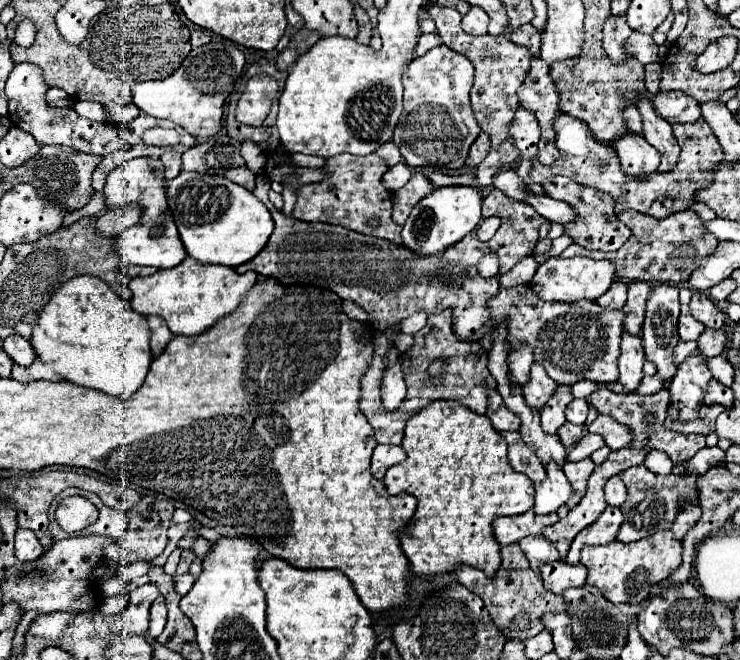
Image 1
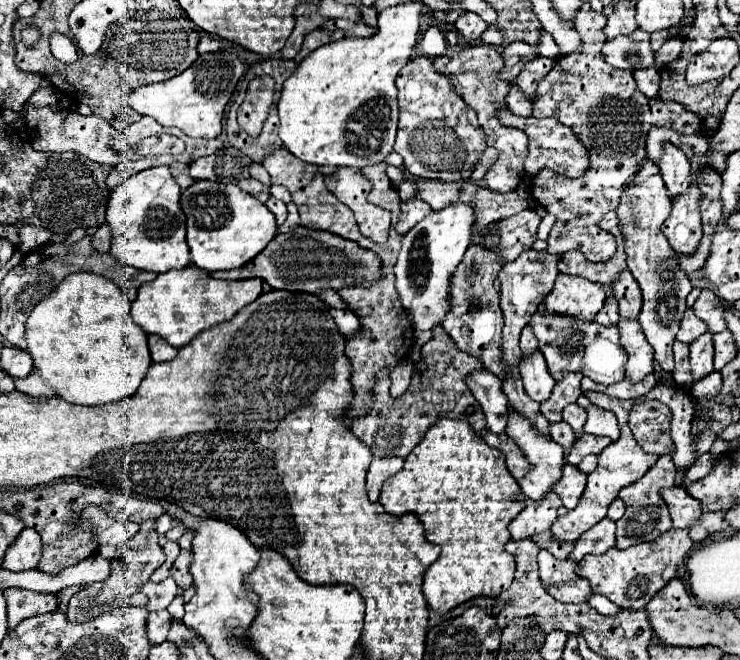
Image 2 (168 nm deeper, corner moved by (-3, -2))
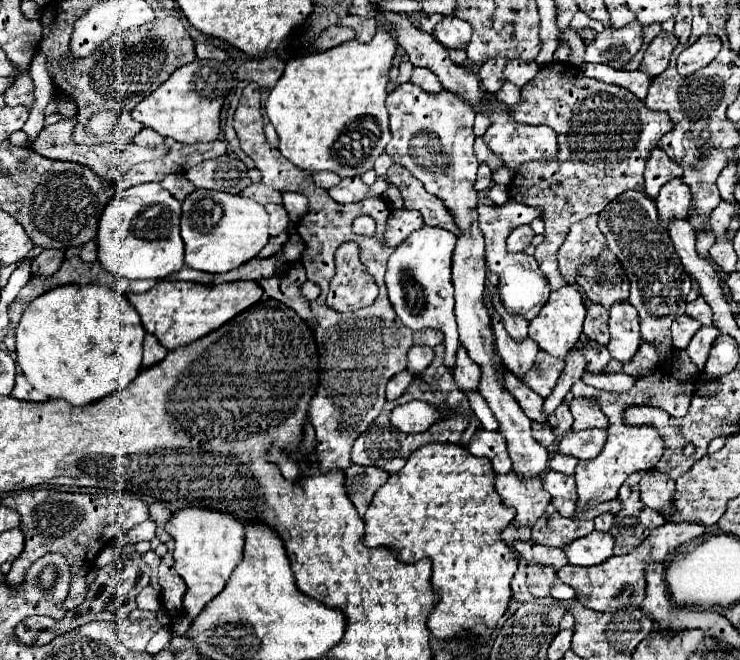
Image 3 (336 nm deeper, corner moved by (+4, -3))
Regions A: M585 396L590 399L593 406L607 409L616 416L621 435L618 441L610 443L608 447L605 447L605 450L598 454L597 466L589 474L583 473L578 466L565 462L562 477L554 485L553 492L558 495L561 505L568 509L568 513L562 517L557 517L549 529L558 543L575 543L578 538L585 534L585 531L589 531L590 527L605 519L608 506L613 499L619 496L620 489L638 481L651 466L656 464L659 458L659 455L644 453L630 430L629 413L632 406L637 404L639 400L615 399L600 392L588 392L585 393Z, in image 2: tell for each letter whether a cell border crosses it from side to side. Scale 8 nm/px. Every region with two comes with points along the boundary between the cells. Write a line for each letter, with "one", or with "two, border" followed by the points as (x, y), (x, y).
A: two, border (588, 474), (583, 492), (577, 504), (568, 510)

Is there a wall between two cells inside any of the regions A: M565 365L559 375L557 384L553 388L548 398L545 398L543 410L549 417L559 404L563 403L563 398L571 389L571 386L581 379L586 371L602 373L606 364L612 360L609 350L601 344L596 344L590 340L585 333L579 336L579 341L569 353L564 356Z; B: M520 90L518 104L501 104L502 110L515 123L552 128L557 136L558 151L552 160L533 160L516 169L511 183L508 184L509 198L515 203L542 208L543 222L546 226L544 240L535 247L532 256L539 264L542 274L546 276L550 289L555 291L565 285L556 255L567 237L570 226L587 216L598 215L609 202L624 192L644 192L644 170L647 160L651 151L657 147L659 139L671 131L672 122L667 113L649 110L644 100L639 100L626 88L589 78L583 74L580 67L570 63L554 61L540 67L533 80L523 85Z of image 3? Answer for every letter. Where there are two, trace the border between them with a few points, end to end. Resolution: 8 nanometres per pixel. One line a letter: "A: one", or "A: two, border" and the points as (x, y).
A: two, border (590, 341), (579, 351), (586, 360), (586, 370)
B: one

